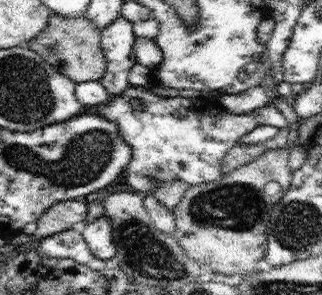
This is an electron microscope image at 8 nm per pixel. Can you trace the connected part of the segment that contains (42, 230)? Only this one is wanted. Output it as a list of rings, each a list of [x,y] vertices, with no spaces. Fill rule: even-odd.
[[[71,199],[58,202],[38,218],[35,237],[40,241],[52,234],[73,228],[77,223],[86,222],[87,215],[88,204],[85,201]]]

